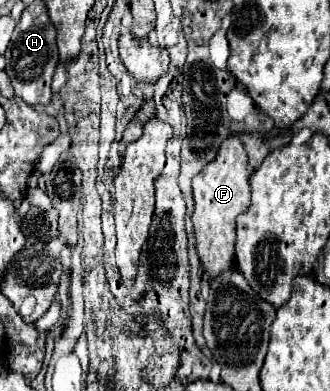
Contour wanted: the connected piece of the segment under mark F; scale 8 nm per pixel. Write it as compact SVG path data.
M232 134L220 148L216 160L208 164L194 180L194 234L196 252L202 264L202 272L214 280L234 264L236 244L236 218L250 206L250 182L248 182L248 158L238 134Z

